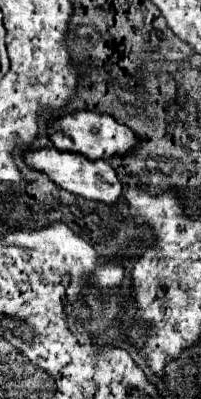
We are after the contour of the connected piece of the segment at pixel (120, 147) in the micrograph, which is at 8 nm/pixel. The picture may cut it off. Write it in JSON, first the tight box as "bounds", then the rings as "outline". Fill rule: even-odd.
{"bounds":[48,110,140,162],"outline":[[[86,110],[68,114],[50,124],[48,136],[54,142],[54,146],[62,152],[76,152],[86,156],[88,160],[106,160],[106,162],[112,160],[114,156],[128,156],[140,144],[140,138],[136,138],[136,134],[128,126],[118,124],[108,114],[96,114]]]}

